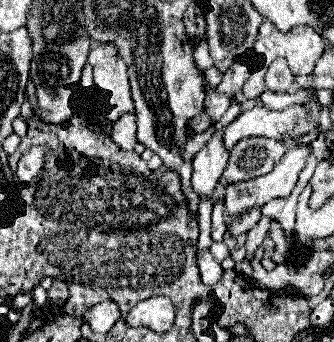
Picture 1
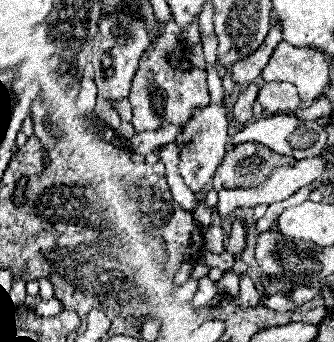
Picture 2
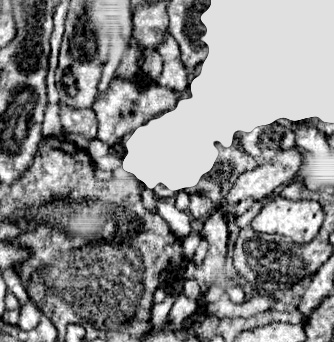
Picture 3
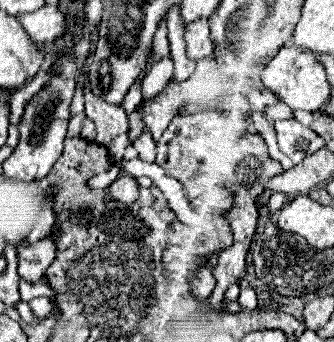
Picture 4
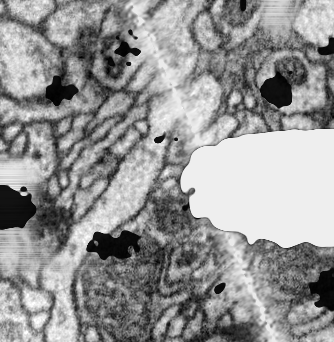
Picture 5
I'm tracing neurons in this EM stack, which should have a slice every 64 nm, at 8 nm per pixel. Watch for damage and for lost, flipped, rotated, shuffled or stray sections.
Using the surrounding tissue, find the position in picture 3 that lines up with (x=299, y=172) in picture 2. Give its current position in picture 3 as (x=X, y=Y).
(x=267, y=174)

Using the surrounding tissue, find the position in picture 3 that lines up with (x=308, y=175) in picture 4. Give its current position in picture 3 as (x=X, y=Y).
(x=281, y=170)

